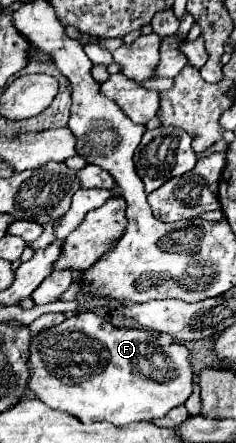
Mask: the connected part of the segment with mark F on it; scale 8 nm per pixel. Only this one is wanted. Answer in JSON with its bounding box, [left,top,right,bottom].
[30,313,192,427]

